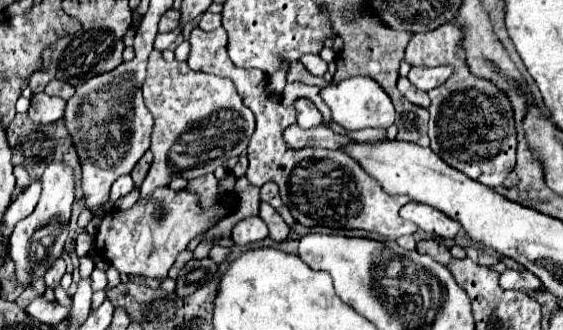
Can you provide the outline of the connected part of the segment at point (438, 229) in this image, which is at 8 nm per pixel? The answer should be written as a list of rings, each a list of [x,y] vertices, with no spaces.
[[[409,203],[401,207],[401,217],[413,221],[421,231],[433,233],[441,239],[455,239],[455,235],[461,229],[459,221],[445,217],[445,213],[441,213],[439,209],[433,209],[431,205],[423,203]]]

